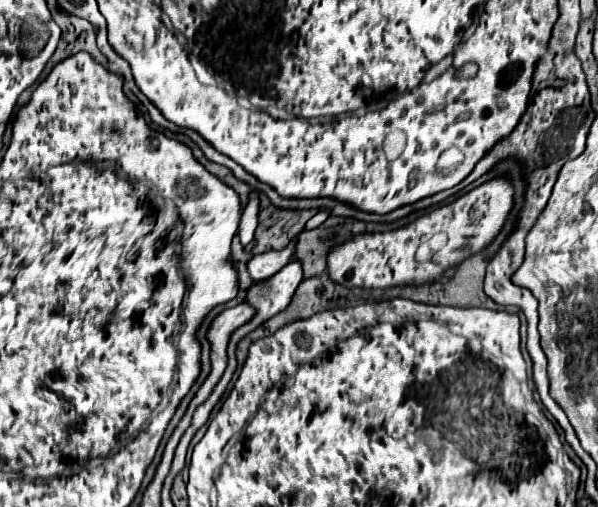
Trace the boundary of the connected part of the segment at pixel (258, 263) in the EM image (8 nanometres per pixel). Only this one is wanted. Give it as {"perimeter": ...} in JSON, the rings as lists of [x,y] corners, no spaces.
{"perimeter":[[[295,241],[281,249],[281,251],[269,251],[269,253],[261,253],[261,255],[255,255],[251,261],[249,261],[249,273],[253,277],[253,281],[267,281],[271,279],[271,275],[279,273],[287,261],[291,261],[293,257],[293,251],[295,251]]]}

